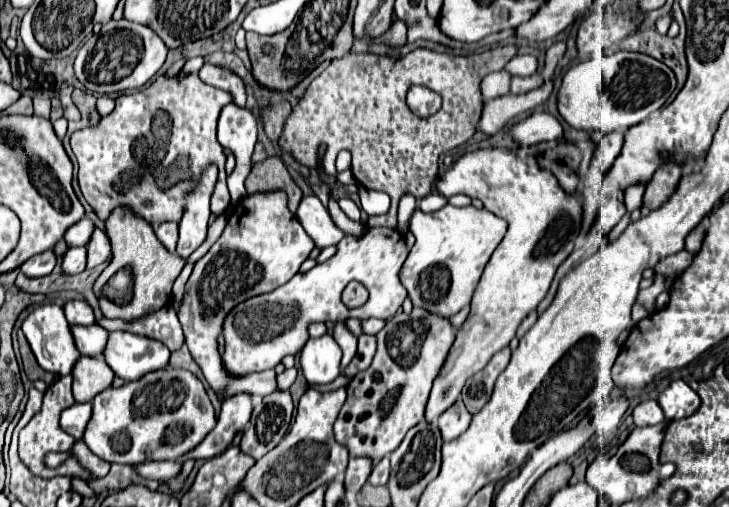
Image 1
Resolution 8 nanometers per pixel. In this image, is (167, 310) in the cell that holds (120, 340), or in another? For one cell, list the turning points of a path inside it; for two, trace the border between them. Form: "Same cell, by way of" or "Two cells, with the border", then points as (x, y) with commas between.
Two cells, with the border (110, 332), (127, 331), (142, 337), (148, 337), (148, 339), (155, 339), (163, 343), (171, 352)

